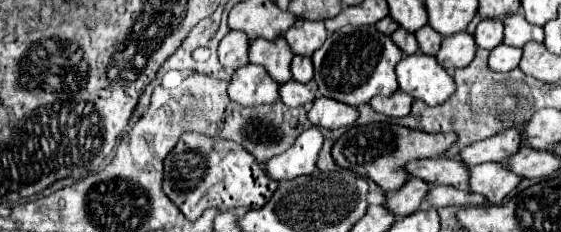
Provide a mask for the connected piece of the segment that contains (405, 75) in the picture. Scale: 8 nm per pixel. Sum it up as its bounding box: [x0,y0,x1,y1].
[396,53,456,105]

